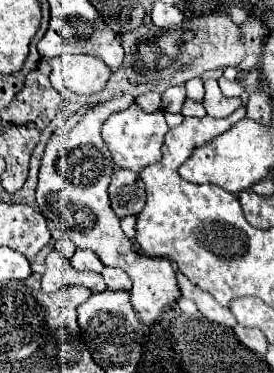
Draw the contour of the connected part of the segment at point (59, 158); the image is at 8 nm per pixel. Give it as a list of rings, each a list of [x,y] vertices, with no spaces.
[[[130,94],[116,96],[106,104],[98,104],[84,114],[84,118],[70,130],[70,132],[54,132],[52,140],[48,142],[42,166],[40,166],[40,180],[36,190],[36,200],[42,214],[54,222],[58,222],[68,238],[76,244],[76,248],[90,248],[98,254],[98,258],[106,266],[122,268],[132,280],[132,296],[130,302],[142,322],[156,322],[162,312],[178,302],[181,296],[176,274],[168,258],[150,258],[140,254],[132,248],[132,242],[120,228],[120,218],[116,218],[110,202],[108,202],[108,182],[114,172],[112,156],[104,146],[100,136],[104,122],[110,114],[120,112],[134,98]]]

